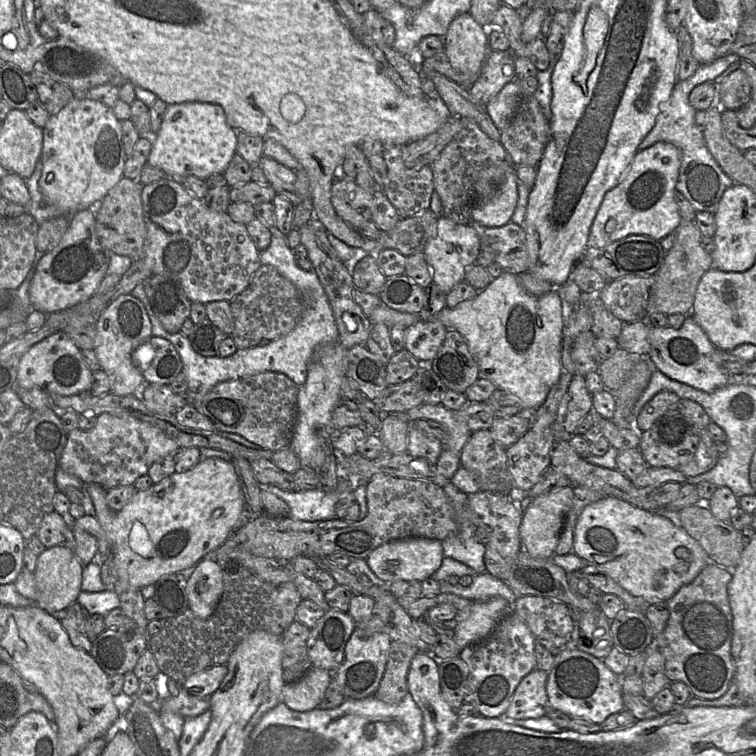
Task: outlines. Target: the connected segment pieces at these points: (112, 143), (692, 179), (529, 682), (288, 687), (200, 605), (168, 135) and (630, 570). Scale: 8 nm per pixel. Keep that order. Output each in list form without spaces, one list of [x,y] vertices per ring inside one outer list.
[[[79,96],[58,114],[50,116],[42,129],[42,174],[39,179],[39,186],[45,198],[62,211],[63,215],[69,216],[74,212],[99,204],[123,177],[124,166],[128,157],[124,151],[120,122],[113,109],[99,101]]]
[[[728,53],[710,64],[700,65],[694,74],[682,81],[678,81],[669,99],[661,104],[655,125],[638,145],[643,150],[656,142],[664,141],[674,144],[681,151],[681,165],[679,168],[676,190],[689,201],[696,213],[709,212],[714,214],[725,190],[735,182],[727,176],[716,162],[706,146],[702,128],[695,123],[697,110],[689,102],[689,94],[696,87],[705,82],[713,82],[730,65],[739,61],[736,54]]]
[[[538,668],[526,675],[517,686],[505,717],[512,719],[537,719],[549,711],[546,691],[548,673]]]
[[[312,668],[300,680],[285,684],[281,702],[297,712],[315,709],[322,700],[333,676],[333,672]]]
[[[202,558],[187,579],[189,609],[201,619],[209,618],[217,607],[222,590],[219,564]]]
[[[185,102],[169,105],[159,132],[150,137],[152,148],[147,165],[158,167],[167,177],[177,181],[188,176],[205,180],[212,175],[223,174],[236,154],[238,131],[242,130],[235,130],[228,124],[224,109],[218,104]]]
[[[606,496],[583,509],[576,522],[572,553],[647,604],[667,602],[711,563],[699,542],[682,526],[613,496]]]

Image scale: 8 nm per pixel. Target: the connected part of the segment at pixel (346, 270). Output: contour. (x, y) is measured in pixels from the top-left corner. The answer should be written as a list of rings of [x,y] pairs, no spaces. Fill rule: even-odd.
[[[308,225],[300,227],[298,231],[300,233],[301,244],[308,251],[308,259],[311,261],[313,269],[319,277],[333,310],[339,332],[339,342],[348,350],[357,345],[365,345],[373,323],[354,301],[355,287],[351,265],[341,261],[339,258],[330,257]]]

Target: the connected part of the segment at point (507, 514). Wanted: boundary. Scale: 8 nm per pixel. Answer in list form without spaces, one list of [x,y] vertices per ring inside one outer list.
[[[478,491],[468,495],[469,508],[476,518],[477,526],[484,526],[489,533],[490,541],[486,546],[486,572],[502,580],[519,597],[541,596],[559,600],[568,607],[577,607],[587,613],[598,607],[587,597],[574,594],[568,583],[568,573],[558,566],[552,558],[538,559],[532,557],[522,547],[520,525],[524,511],[517,505],[519,499],[509,496]]]

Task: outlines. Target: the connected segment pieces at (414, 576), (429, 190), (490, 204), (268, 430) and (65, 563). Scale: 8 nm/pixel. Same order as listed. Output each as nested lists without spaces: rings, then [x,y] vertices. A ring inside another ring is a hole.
[[[421,537],[403,538],[386,542],[375,548],[366,558],[369,568],[385,581],[419,581],[432,577],[444,559],[442,541]]]
[[[384,145],[382,157],[387,166],[387,179],[382,192],[403,218],[430,209],[434,192],[431,165],[407,168],[403,160],[406,145]]]
[[[516,170],[511,171],[492,197],[474,205],[472,225],[478,228],[501,227],[510,222],[518,200],[517,178]]]
[[[263,372],[246,378],[220,382],[193,405],[214,424],[215,428],[238,434],[265,449],[276,451],[288,448],[291,442],[297,416],[298,391],[299,386],[286,375],[280,372]]]
[[[63,544],[43,551],[34,571],[36,605],[48,613],[65,610],[81,592],[82,572],[83,565]]]

